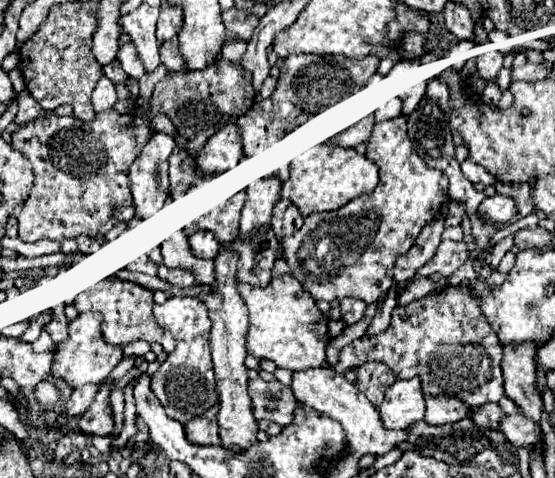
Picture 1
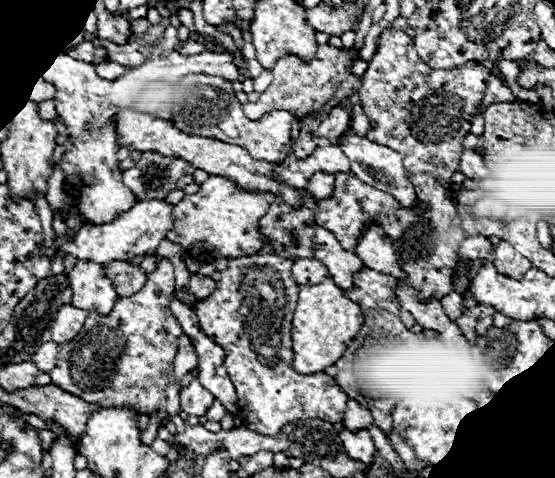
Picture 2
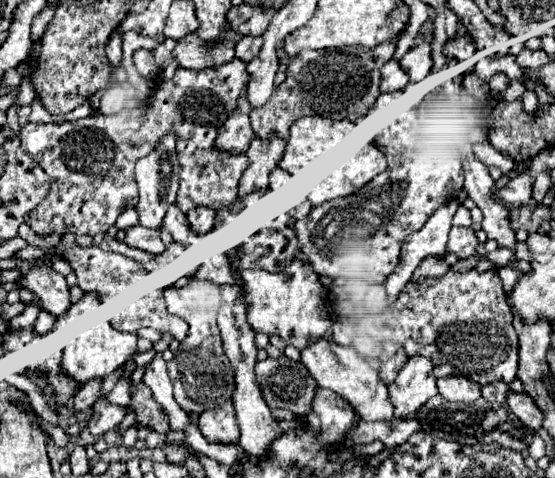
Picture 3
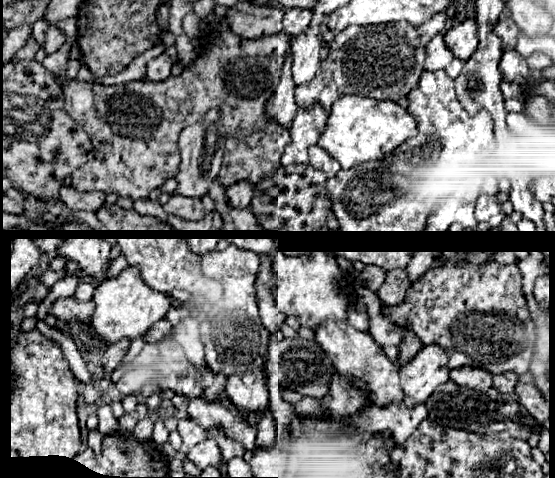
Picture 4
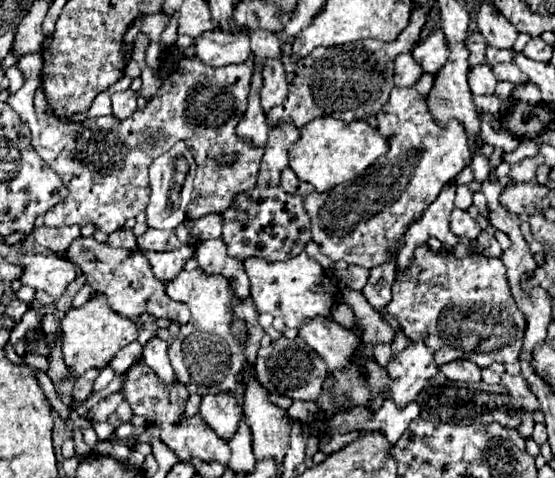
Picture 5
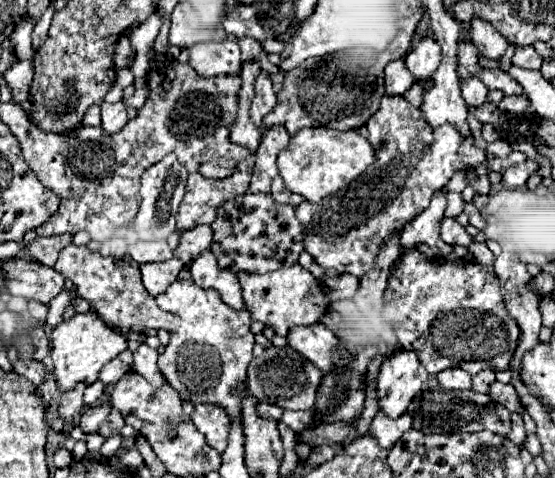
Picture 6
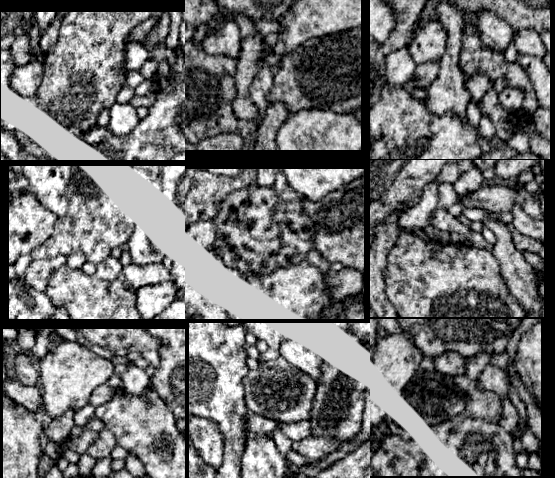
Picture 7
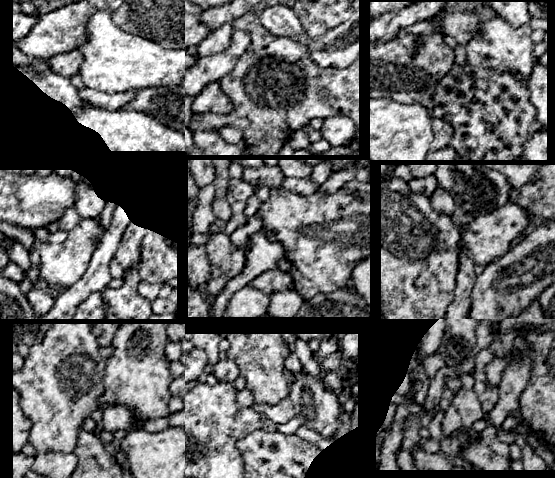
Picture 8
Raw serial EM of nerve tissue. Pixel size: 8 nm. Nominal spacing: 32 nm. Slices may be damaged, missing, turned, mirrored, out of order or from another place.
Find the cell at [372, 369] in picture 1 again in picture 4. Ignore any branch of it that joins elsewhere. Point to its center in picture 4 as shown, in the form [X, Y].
[410, 345]

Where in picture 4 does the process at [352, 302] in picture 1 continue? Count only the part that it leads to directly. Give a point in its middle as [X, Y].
[374, 276]

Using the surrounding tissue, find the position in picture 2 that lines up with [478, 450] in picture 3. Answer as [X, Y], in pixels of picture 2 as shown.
[6, 311]

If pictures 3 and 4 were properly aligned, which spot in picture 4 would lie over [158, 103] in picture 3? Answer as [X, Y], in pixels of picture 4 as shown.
[206, 71]

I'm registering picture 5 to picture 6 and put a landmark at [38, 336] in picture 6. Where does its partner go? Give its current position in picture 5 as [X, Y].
[46, 326]

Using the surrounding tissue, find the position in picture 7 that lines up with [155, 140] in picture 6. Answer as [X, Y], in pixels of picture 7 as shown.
[168, 137]

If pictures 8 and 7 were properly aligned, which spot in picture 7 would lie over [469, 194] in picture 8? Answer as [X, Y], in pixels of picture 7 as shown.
[432, 389]

